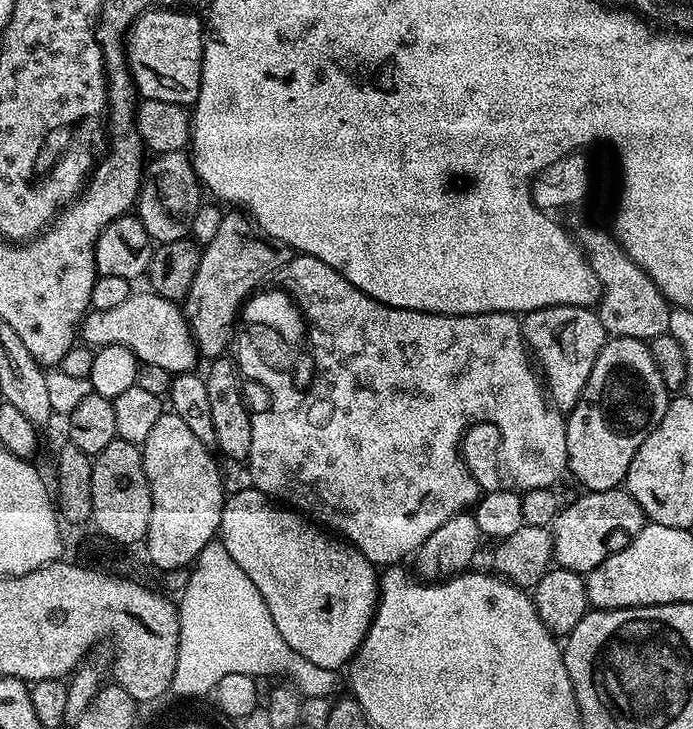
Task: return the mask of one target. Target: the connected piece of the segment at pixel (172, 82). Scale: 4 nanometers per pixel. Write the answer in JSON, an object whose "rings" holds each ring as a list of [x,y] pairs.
{"rings":[[[149,8],[126,33],[126,63],[132,73],[135,91],[145,100],[195,105],[202,82],[202,58],[206,39],[206,24],[195,11],[180,8]]]}

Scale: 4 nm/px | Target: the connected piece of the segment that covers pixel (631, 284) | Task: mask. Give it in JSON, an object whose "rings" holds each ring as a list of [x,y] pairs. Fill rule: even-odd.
{"rings":[[[629,256],[625,260],[588,260],[588,264],[594,270],[596,277],[600,279],[602,295],[598,305],[598,315],[609,337],[621,336],[651,342],[656,336],[667,333],[672,313],[669,301],[665,300],[656,283]]]}

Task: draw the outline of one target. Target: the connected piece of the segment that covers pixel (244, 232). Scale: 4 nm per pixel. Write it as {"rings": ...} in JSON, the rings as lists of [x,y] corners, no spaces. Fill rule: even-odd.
{"rings":[[[225,215],[218,235],[203,247],[198,262],[198,274],[194,274],[194,282],[190,286],[188,297],[182,302],[184,317],[188,319],[192,336],[196,340],[196,351],[201,357],[220,358],[227,353],[224,352],[227,348],[229,351],[234,340],[232,323],[235,320],[237,323],[238,317],[241,315],[241,305],[264,284],[262,282],[267,276],[275,277],[279,273],[280,267],[290,258],[289,249],[269,242],[263,235],[252,236],[253,229],[251,227],[248,229],[244,225],[245,217],[240,216]]]}

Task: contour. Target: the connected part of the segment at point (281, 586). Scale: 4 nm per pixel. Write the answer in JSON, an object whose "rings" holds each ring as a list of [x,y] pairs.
{"rings":[[[245,486],[241,492],[233,496],[231,493],[225,499],[218,540],[224,544],[231,558],[238,562],[243,573],[258,586],[278,634],[286,640],[291,650],[317,666],[337,670],[343,669],[351,661],[366,638],[380,599],[377,565],[369,562],[354,545],[321,530],[299,511],[288,506],[277,506],[251,486]]]}

